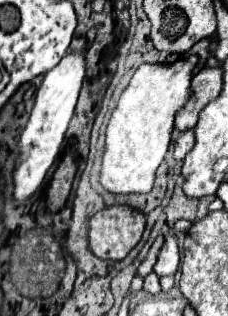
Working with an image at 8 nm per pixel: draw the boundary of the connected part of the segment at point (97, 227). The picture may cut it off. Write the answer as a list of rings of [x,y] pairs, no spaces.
[[[128,204],[108,206],[90,220],[90,250],[102,260],[122,260],[142,238],[146,216]]]

